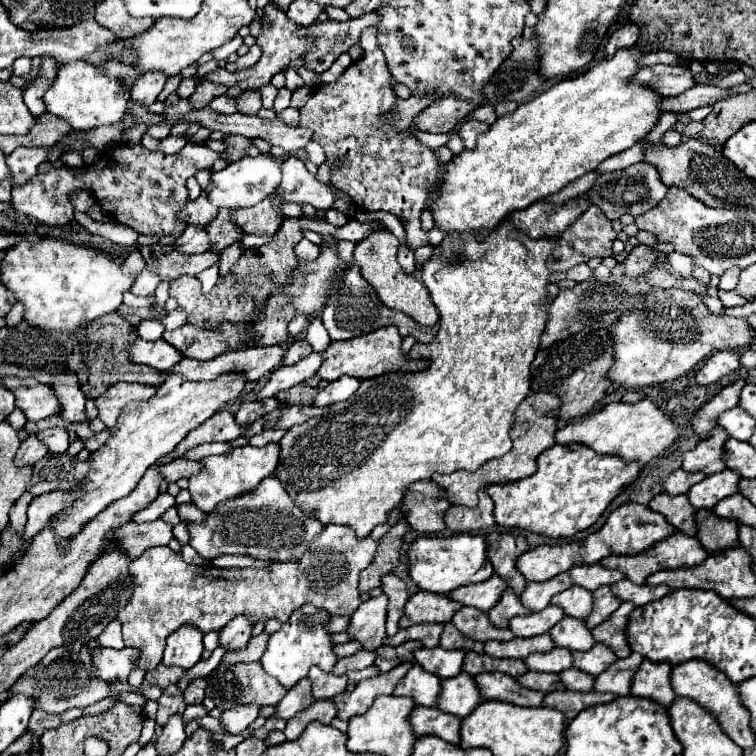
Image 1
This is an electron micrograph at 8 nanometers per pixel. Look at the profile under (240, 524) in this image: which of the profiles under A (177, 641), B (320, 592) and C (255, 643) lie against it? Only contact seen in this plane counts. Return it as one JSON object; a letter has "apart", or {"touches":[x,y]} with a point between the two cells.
{"A":"apart","B":{"touches":[305,551]},"C":"apart"}

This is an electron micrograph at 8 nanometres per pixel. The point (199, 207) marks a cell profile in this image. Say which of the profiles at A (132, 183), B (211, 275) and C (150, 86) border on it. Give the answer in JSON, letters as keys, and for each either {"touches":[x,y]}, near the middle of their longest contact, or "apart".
{"A":{"touches":[180,213]},"B":"apart","C":"apart"}

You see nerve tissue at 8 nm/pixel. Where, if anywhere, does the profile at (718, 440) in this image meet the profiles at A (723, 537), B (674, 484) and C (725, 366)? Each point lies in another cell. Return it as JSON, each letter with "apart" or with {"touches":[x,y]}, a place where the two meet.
{"A":"apart","B":{"touches":[694,471]},"C":"apart"}

